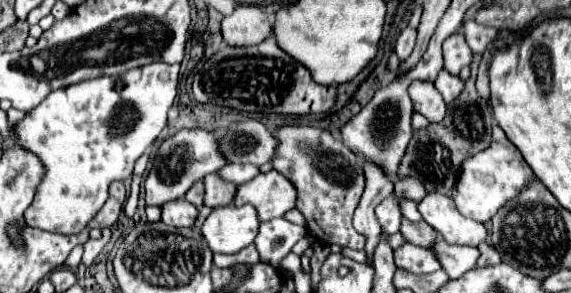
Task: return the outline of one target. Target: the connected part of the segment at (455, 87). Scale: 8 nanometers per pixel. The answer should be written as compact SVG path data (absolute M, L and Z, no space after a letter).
M442 68L438 72L438 78L434 80L434 86L438 88L438 92L442 94L442 98L446 102L452 102L464 88L464 82L460 80L460 76L452 76L452 74L446 74L446 70Z

